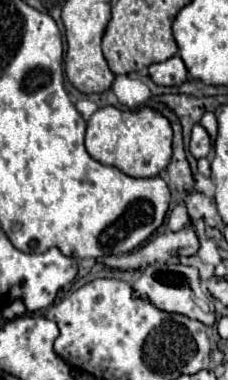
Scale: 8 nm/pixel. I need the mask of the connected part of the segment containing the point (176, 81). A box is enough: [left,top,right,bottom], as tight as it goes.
[149,56,187,86]

